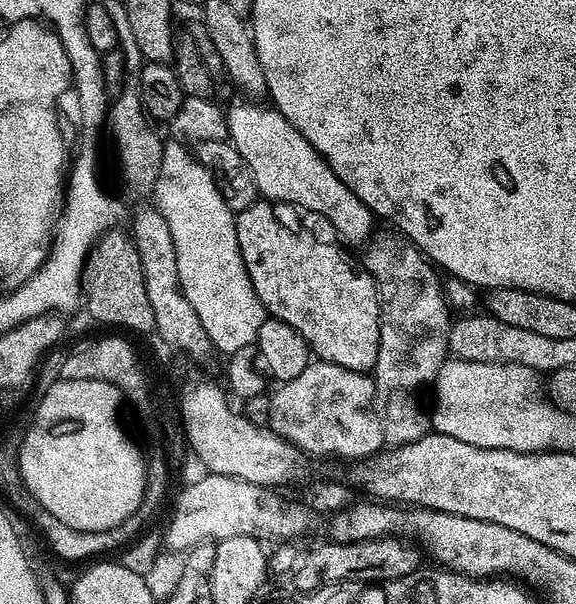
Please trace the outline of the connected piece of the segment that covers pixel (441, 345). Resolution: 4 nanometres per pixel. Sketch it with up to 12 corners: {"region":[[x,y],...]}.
{"region":[[402,235],[365,250],[381,282],[374,411],[384,443],[430,433],[411,396],[448,355],[438,269]]}

